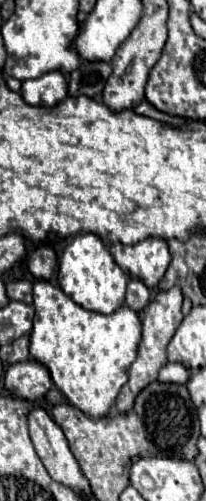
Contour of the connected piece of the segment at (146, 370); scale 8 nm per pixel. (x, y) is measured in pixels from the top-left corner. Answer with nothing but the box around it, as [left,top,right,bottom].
[116,286,184,414]

